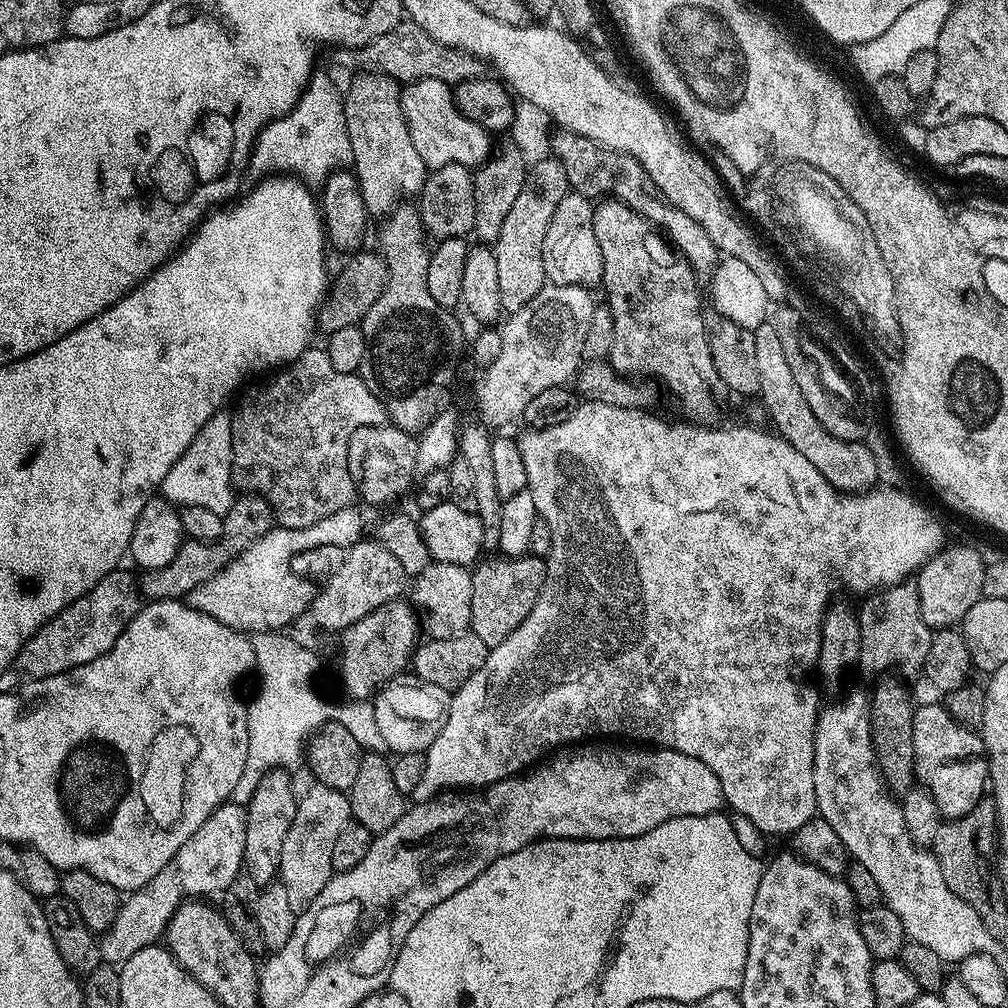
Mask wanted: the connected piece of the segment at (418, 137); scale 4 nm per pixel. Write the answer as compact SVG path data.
M426 78L405 83L400 105L410 130L410 142L414 142L414 150L418 150L425 168L435 170L447 164L461 164L472 170L489 159L489 132L457 110L449 81Z

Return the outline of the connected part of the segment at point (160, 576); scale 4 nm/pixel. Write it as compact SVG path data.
M248 494L243 498L245 500L233 499L232 513L223 517L224 528L220 531L218 542L185 539L178 554L174 554L174 558L166 566L145 568L139 573L138 591L145 601L179 600L187 597L201 582L209 580L215 572L219 572L245 544L253 544L259 536L269 532L274 526L274 517L266 498L255 494Z

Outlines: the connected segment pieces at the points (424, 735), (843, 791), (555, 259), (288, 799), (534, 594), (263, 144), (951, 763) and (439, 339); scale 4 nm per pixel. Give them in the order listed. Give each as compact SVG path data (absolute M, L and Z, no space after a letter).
M414 674L393 676L391 680L380 685L371 701L372 720L376 723L377 734L384 739L385 746L389 748L387 751L392 754L427 753L446 722L449 699L449 689L434 686L430 682L420 680Z
M856 692L853 696L845 698L841 704L828 704L819 709L816 718L816 733L814 734L814 794L816 795L816 810L819 819L824 824L834 826L834 834L838 834L838 838L842 842L842 846L848 851L849 857L855 863L866 866L866 870L870 870L870 878L874 878L874 882L878 882L880 887L880 895L883 903L887 908L892 910L894 914L901 919L904 927L904 935L908 940L914 942L922 942L922 946L927 946L929 950L934 950L934 954L938 954L938 958L945 962L959 962L964 960L970 954L978 954L985 952L987 956L999 957L1001 941L994 938L994 934L990 934L990 930L986 930L986 926L982 926L982 918L978 918L978 914L974 911L974 906L970 906L970 902L962 902L962 898L958 898L958 894L954 894L954 890L950 890L950 886L946 886L946 878L942 878L942 870L938 866L935 856L923 844L916 844L910 838L910 834L906 830L906 822L902 818L902 810L900 809L900 801L894 795L888 793L889 785L884 777L880 774L876 765L876 747L872 744L872 721L870 719L870 700L867 695L864 696L860 692Z
M568 191L558 202L550 226L546 226L546 238L542 242L542 262L544 275L553 284L599 285L604 279L602 270L602 250L598 250L598 238L594 238L592 221L593 201L586 196Z
M273 768L258 782L254 794L246 802L246 846L244 847L244 868L260 885L273 883L277 879L282 862L282 842L294 822L298 792L292 789L292 780L284 768Z
M533 554L526 556L492 555L496 556L490 557L489 560L487 558L481 559L471 569L472 597L470 598L470 618L468 619L470 630L478 638L482 638L484 644L489 646L502 643L530 614L530 610L542 590L544 579L546 578L546 570L548 569L545 557L543 556L535 556Z
M320 70L313 71L308 84L304 87L304 93L300 95L300 101L285 116L271 120L264 128L261 128L260 133L256 136L258 156L260 152L260 160L264 164L272 158L276 158L276 162L271 169L273 173L284 174L290 170L291 175L298 180L304 181L309 186L315 185L316 176L317 181L323 182L327 180L331 172L343 169L352 159L350 134L346 130L346 122L343 118L344 92L341 85L339 88L324 72L320 72Z
M943 703L924 704L912 714L912 767L915 779L934 798L941 817L949 820L962 818L962 814L970 814L974 806L985 799L988 778L988 754L984 750L984 742L979 731L958 723L947 711Z
M405 202L383 217L378 251L388 267L388 281L382 294L378 294L378 300L365 314L362 327L366 369L368 368L366 379L371 384L372 391L384 404L384 411L391 423L404 432L419 434L430 426L433 418L445 411L448 387L456 380L456 362L460 358L460 351L463 348L465 351L466 338L464 342L464 332L460 329L459 322L452 317L453 313L434 302L426 286L430 248L429 245L424 245L426 233L419 211L410 205L411 203Z

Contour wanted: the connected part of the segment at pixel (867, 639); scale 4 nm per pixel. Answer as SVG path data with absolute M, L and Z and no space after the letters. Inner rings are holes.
M912 582L889 584L863 597L864 605L858 608L860 622L860 654L858 668L864 672L888 674L892 668L923 669L924 659L930 650L933 629L922 622L916 585Z

